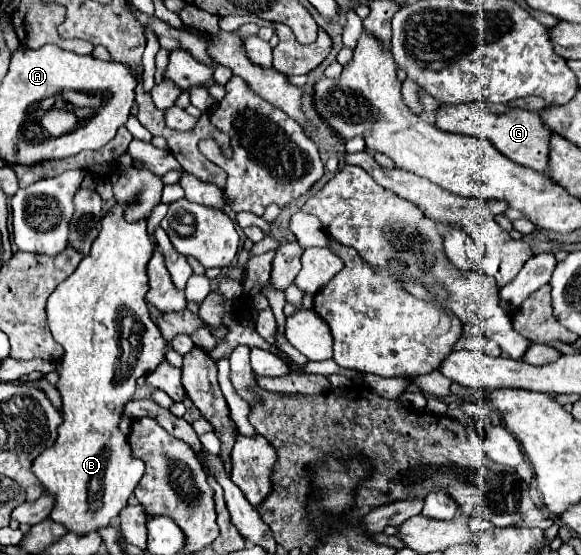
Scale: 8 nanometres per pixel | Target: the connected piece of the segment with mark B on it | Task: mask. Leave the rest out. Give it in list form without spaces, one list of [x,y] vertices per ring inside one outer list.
[[[114,205],[114,209],[102,219],[102,229],[92,243],[90,253],[80,261],[78,269],[48,297],[48,327],[56,343],[60,343],[64,349],[62,359],[56,361],[56,389],[62,397],[62,423],[58,427],[56,443],[32,461],[32,473],[38,477],[44,491],[54,495],[50,519],[76,535],[88,535],[108,527],[112,519],[126,507],[128,497],[144,475],[144,463],[132,457],[130,443],[118,425],[124,417],[124,405],[134,395],[136,379],[152,371],[166,357],[166,341],[160,335],[160,329],[152,323],[144,301],[150,289],[146,265],[152,257],[152,251],[154,241],[146,233],[146,221],[128,223],[122,217],[122,207]]]

